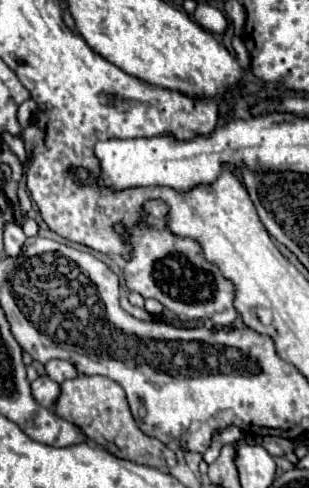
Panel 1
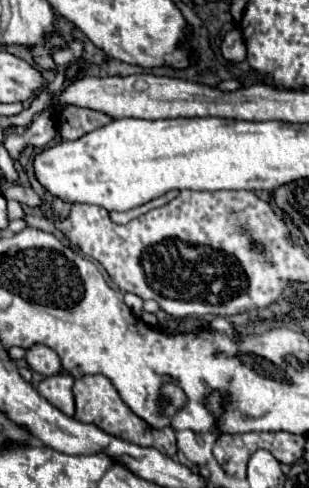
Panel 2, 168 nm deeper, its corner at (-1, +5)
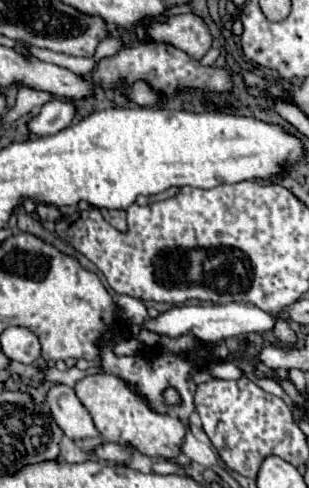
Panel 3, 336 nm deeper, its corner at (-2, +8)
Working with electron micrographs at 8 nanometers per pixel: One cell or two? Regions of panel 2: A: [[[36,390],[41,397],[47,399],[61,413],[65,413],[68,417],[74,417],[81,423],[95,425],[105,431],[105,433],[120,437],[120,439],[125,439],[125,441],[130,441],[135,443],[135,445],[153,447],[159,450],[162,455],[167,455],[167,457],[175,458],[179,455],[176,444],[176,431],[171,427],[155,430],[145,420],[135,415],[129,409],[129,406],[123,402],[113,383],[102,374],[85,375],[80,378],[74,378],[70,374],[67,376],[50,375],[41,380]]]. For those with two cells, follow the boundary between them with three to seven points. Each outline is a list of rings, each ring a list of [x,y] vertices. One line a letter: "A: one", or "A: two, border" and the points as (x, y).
A: two, border (76, 378), (71, 388), (75, 407), (74, 416)

